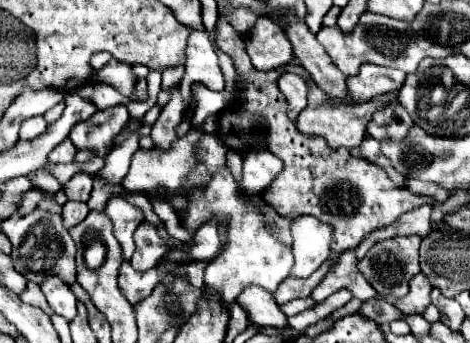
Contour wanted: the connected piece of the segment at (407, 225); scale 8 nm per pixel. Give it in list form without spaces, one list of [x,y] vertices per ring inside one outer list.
[[[427,204],[423,208],[405,212],[403,218],[399,218],[395,224],[387,226],[387,228],[377,228],[371,236],[367,236],[367,240],[363,240],[363,244],[359,244],[359,248],[355,250],[359,258],[363,258],[367,254],[367,250],[379,242],[379,240],[387,240],[387,238],[395,238],[395,236],[427,236],[431,232],[431,208],[427,208]]]

